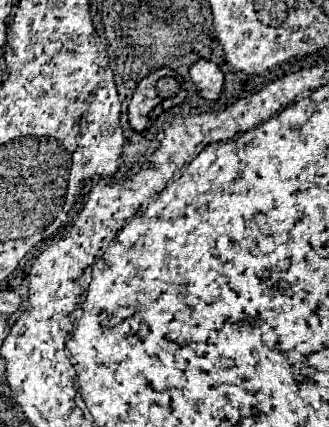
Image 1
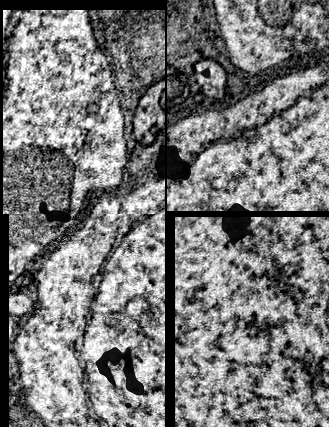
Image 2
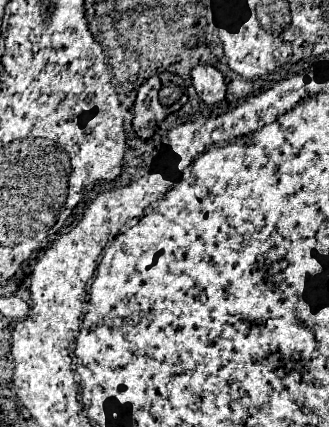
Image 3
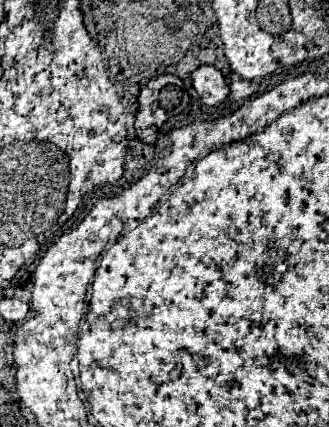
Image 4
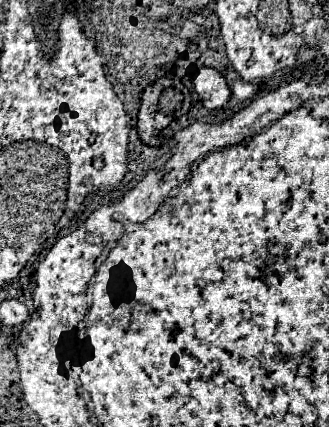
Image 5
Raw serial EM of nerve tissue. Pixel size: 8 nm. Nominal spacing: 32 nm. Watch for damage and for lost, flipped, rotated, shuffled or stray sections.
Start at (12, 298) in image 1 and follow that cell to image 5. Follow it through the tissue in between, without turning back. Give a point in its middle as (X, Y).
(13, 313)

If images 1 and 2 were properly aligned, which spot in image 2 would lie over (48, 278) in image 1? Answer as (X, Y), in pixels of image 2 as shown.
(57, 278)

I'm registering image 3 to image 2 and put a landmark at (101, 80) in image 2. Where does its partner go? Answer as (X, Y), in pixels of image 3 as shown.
(98, 70)

